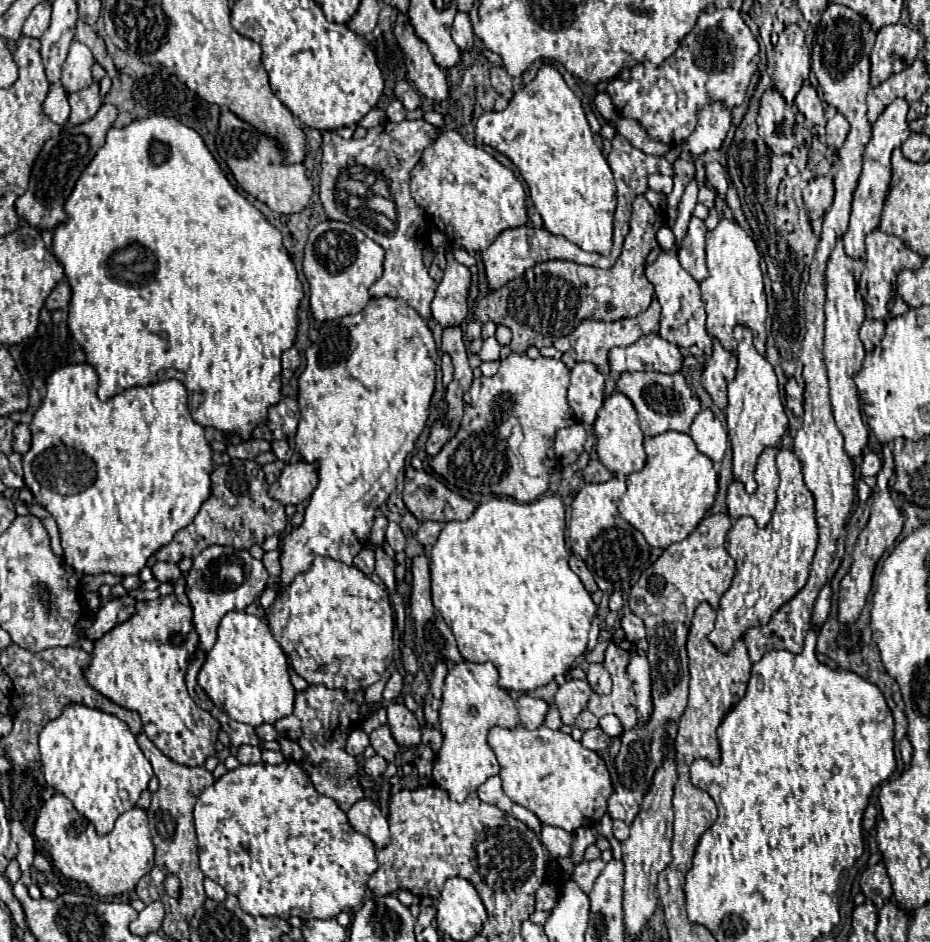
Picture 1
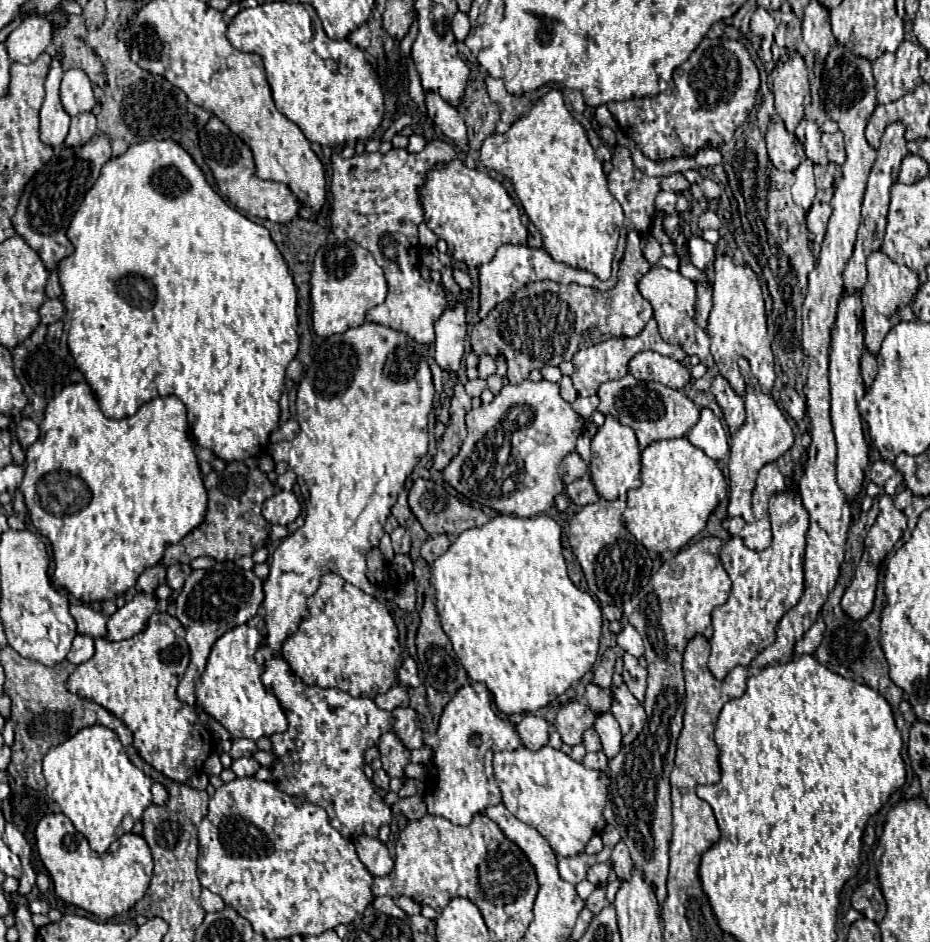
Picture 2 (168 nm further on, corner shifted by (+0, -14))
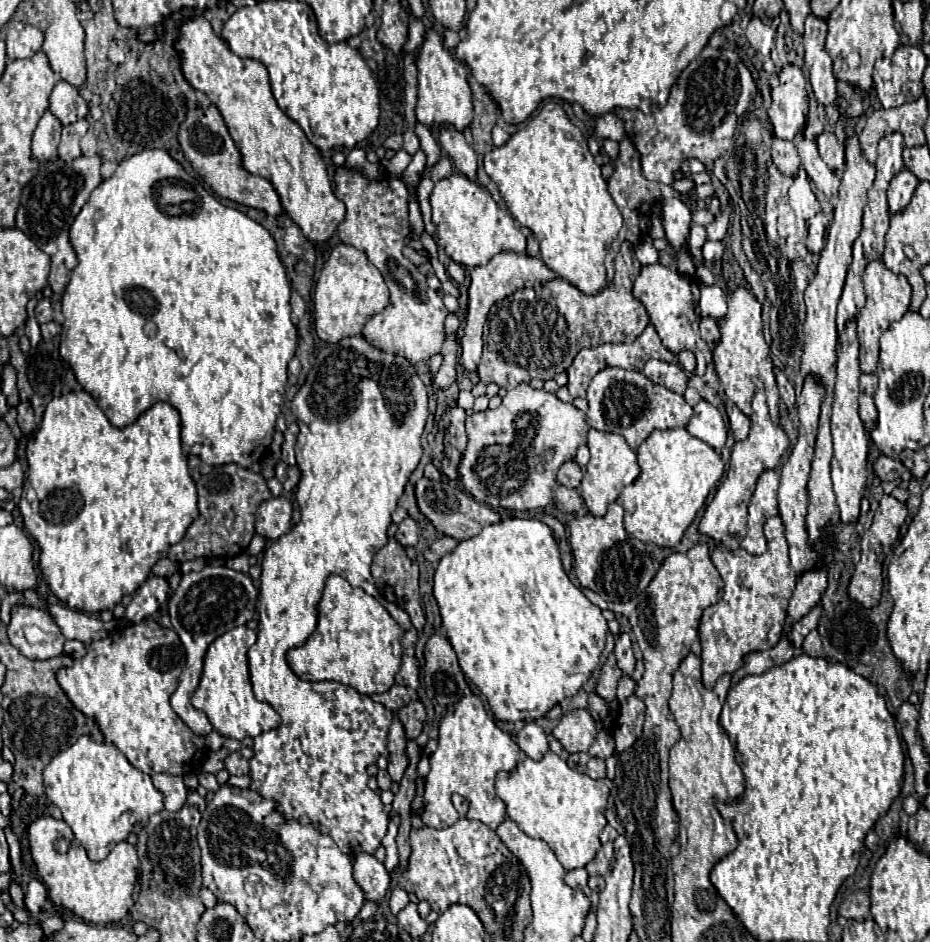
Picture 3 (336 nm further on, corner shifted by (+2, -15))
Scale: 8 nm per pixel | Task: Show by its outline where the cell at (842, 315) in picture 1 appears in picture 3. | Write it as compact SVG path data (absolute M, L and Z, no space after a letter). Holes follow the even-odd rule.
M848 320L846 328L840 332L838 342L838 364L836 364L836 388L832 404L832 438L834 438L834 458L832 458L832 484L836 492L836 504L840 510L842 522L856 522L860 514L860 500L867 487L868 432L858 414L858 338L856 338L856 320Z

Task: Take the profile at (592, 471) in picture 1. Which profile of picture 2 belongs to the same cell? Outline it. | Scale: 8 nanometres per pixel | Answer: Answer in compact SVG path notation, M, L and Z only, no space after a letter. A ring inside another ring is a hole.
M584 475L582 479L576 479L570 485L566 485L566 495L576 505L590 505L590 503L596 503L600 499L596 495L594 485L592 485L592 481L590 481L588 475Z

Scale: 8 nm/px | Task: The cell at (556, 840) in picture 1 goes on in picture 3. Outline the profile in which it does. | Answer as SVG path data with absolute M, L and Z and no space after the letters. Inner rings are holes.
M584 868L568 870L566 876L564 876L564 882L566 882L568 886L572 886L574 890L580 890L580 888L584 888L586 882L588 882L588 872L586 872Z

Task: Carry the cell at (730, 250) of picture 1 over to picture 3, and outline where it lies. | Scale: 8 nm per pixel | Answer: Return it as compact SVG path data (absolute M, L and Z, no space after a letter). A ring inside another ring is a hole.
M736 286L728 292L728 312L718 320L720 328L720 340L714 346L714 366L720 378L720 384L724 386L726 396L748 416L750 414L750 402L754 396L754 382L752 376L758 376L764 382L766 400L770 418L778 422L778 402L780 394L776 388L776 378L772 376L772 360L770 360L770 348L762 334L762 306L756 300L756 296L744 288Z

